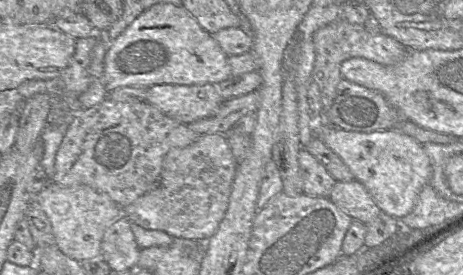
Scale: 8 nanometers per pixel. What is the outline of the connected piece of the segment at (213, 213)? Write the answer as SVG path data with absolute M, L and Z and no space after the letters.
M224 134L201 135L192 144L167 152L156 187L123 207L123 215L144 229L163 231L173 238L206 242L216 234L228 209L237 166Z

